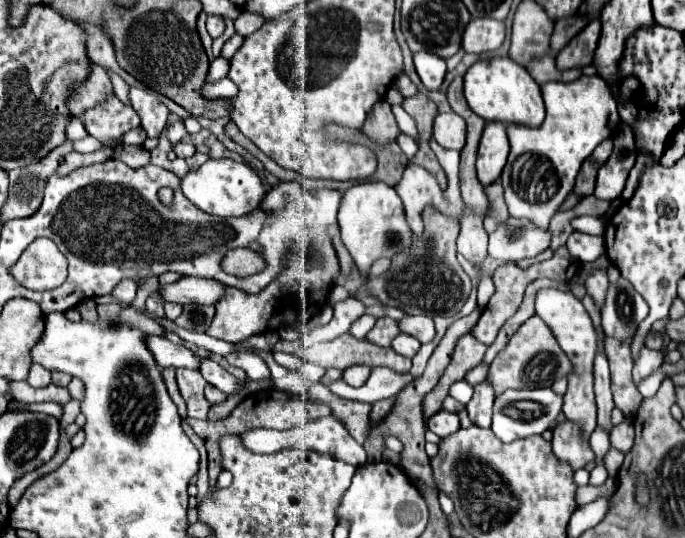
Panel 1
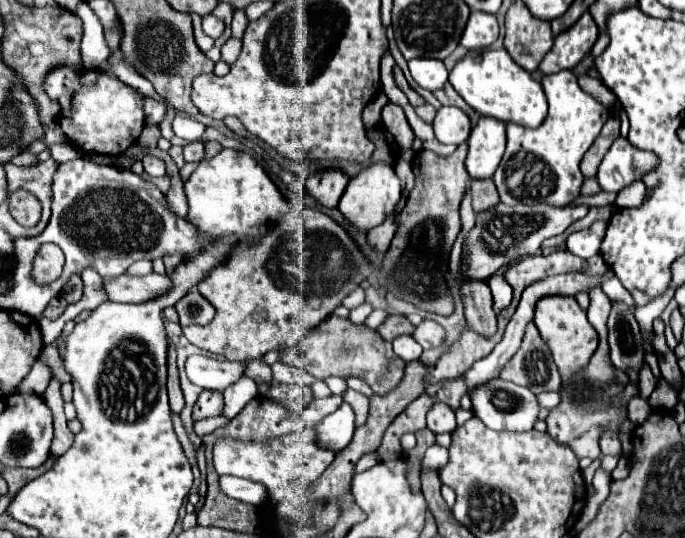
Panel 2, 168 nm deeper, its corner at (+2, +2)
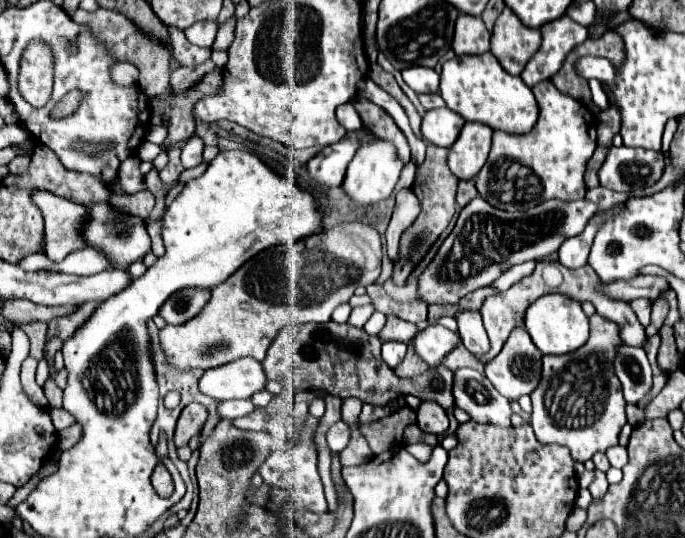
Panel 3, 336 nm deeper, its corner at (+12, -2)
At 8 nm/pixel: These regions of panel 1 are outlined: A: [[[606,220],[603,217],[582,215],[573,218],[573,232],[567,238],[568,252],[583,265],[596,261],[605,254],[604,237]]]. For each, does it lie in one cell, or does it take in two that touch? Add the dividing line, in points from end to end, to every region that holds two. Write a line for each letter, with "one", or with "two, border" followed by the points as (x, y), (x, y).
A: two, border (573, 231), (583, 231), (588, 234), (602, 236)

